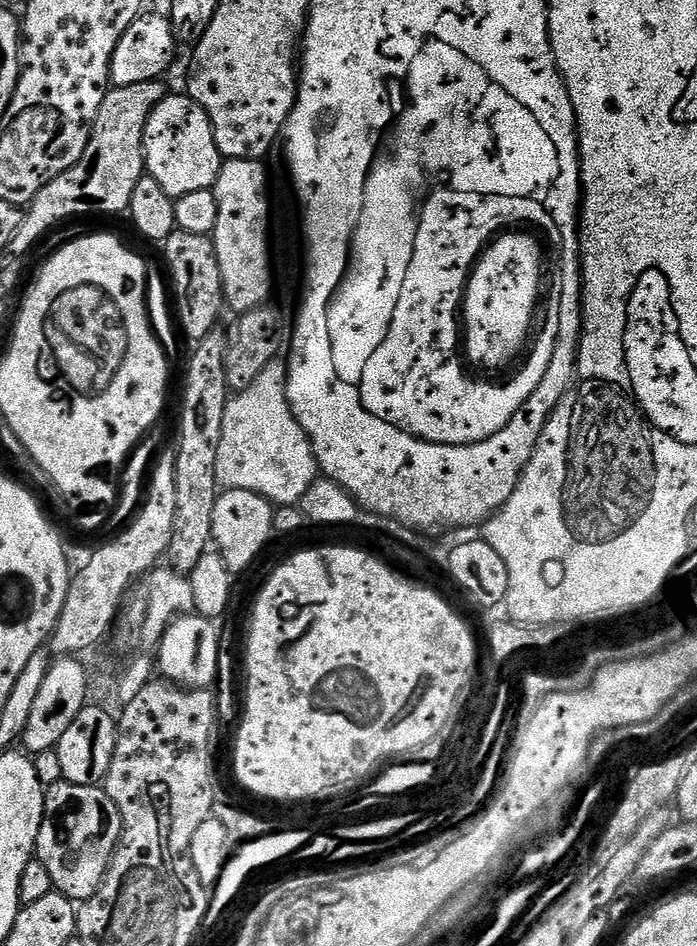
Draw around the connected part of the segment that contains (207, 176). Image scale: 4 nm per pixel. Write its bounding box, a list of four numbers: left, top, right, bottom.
[144,95,222,198]

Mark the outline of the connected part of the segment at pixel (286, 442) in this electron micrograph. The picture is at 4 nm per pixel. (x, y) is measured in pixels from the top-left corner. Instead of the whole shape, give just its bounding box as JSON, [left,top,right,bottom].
[216,359,318,506]

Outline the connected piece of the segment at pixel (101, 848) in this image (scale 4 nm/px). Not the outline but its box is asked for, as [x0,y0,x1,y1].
[35,782,123,902]

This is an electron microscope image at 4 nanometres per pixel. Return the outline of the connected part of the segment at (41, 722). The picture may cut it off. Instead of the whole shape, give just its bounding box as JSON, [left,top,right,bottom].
[22,658,90,754]

